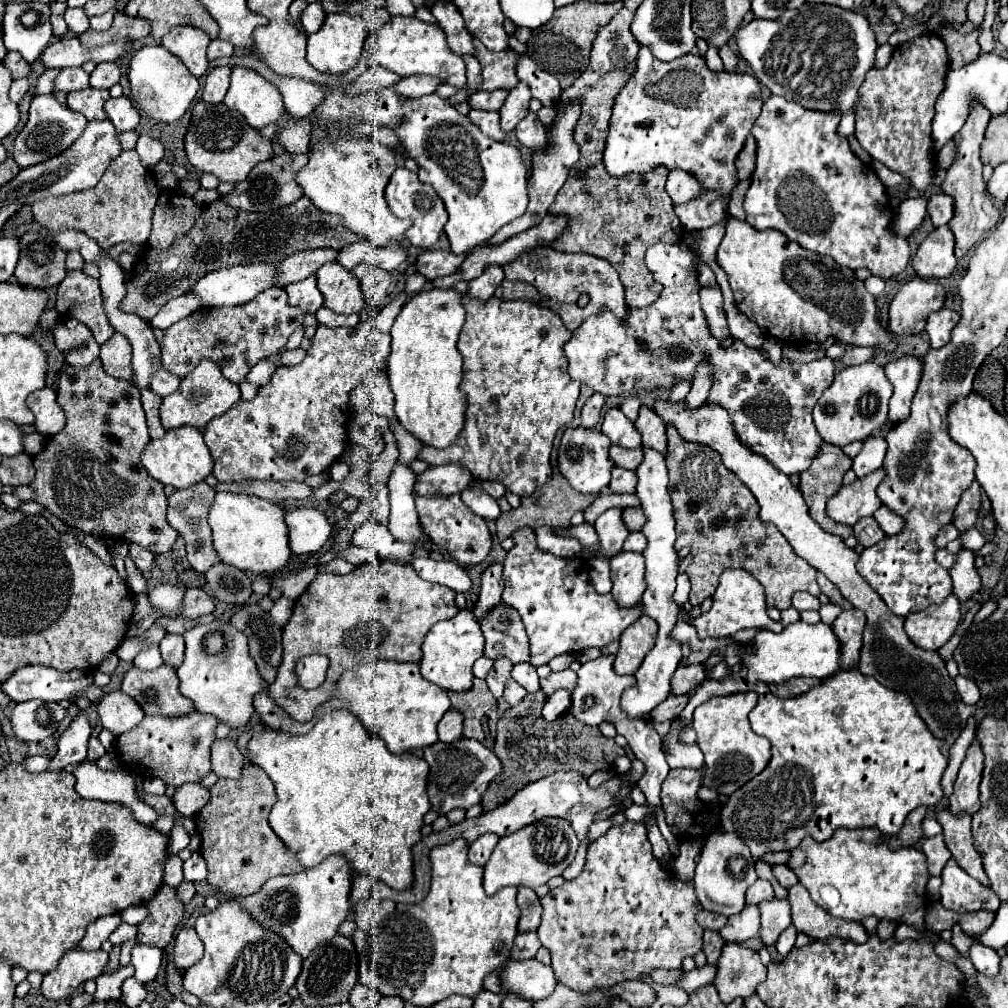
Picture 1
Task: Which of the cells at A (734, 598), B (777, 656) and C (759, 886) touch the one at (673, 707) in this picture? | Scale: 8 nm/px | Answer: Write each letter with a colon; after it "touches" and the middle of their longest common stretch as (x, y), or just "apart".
A: apart
B: apart
C: apart

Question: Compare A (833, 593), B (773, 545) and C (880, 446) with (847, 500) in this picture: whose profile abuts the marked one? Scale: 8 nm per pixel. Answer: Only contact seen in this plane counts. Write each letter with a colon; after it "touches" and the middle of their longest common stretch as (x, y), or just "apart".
A: apart
B: apart
C: touches (870, 473)

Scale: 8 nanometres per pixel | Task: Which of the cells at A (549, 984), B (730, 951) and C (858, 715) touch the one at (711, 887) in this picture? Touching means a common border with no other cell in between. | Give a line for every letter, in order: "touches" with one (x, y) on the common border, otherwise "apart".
A: apart
B: apart
C: touches (742, 842)

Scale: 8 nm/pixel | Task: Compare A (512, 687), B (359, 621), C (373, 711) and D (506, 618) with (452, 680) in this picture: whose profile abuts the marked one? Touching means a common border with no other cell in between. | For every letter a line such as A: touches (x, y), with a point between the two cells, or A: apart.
A: apart
B: touches (429, 630)
C: touches (429, 680)
D: touches (483, 636)

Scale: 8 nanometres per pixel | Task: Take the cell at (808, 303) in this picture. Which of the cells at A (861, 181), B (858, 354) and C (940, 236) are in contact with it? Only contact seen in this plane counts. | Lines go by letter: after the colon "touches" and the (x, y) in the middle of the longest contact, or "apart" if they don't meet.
A: touches (800, 245)
B: touches (860, 345)
C: apart

